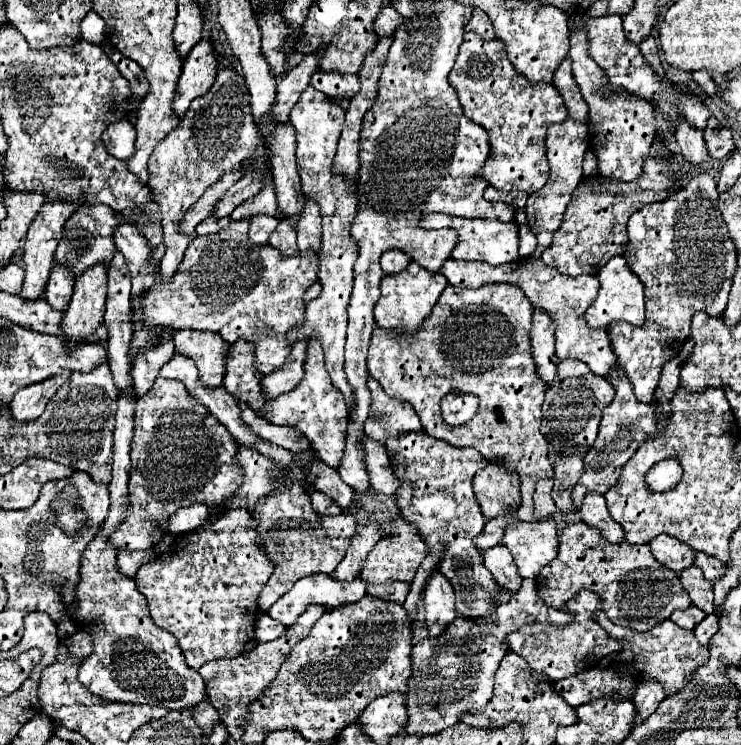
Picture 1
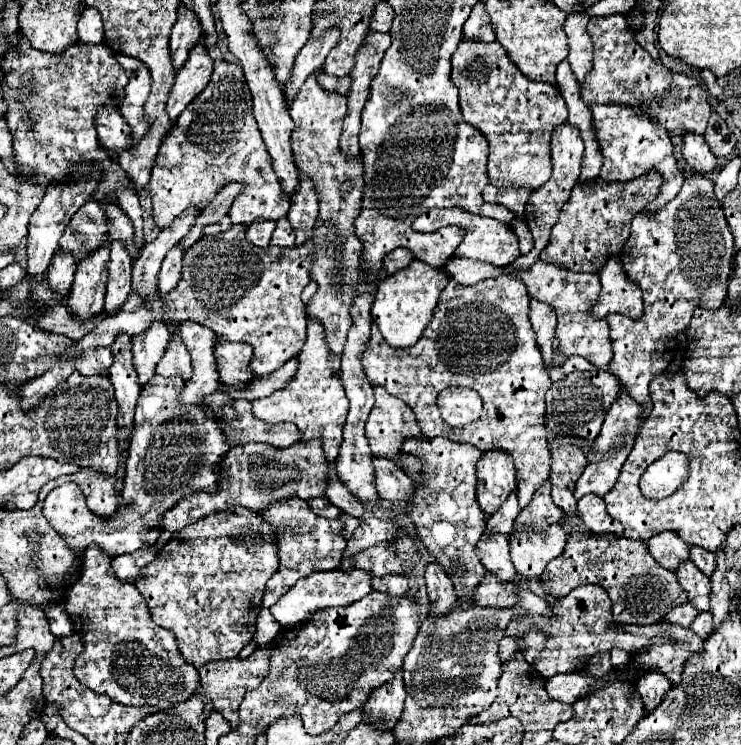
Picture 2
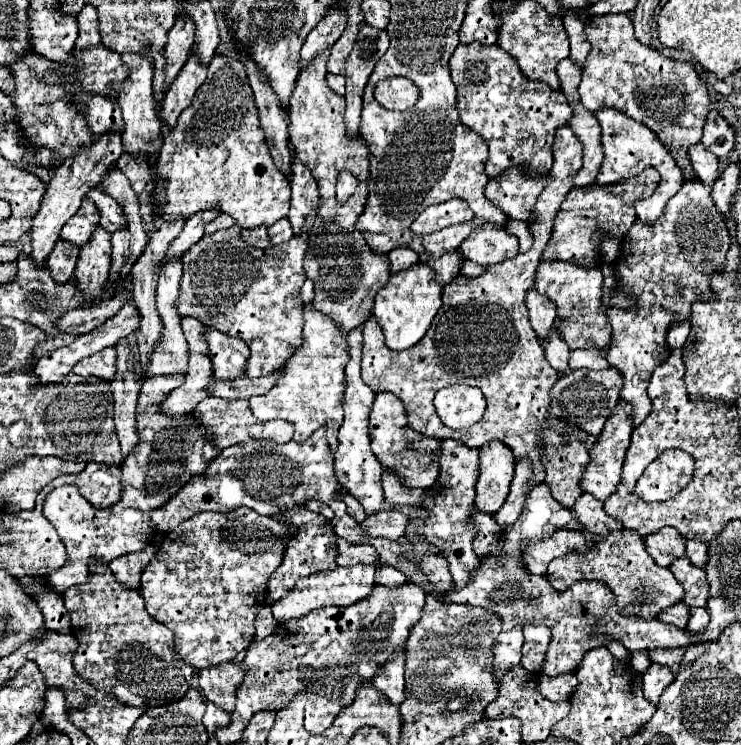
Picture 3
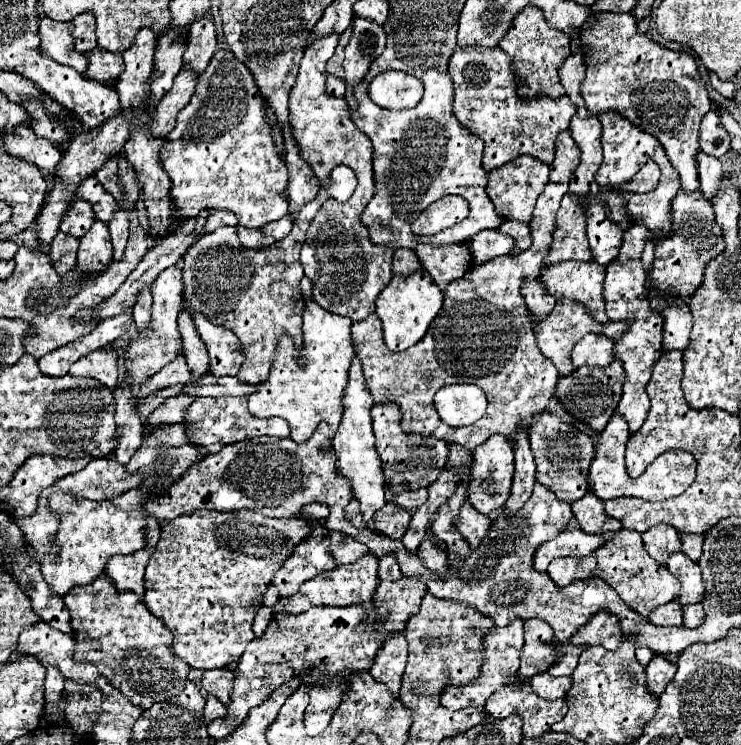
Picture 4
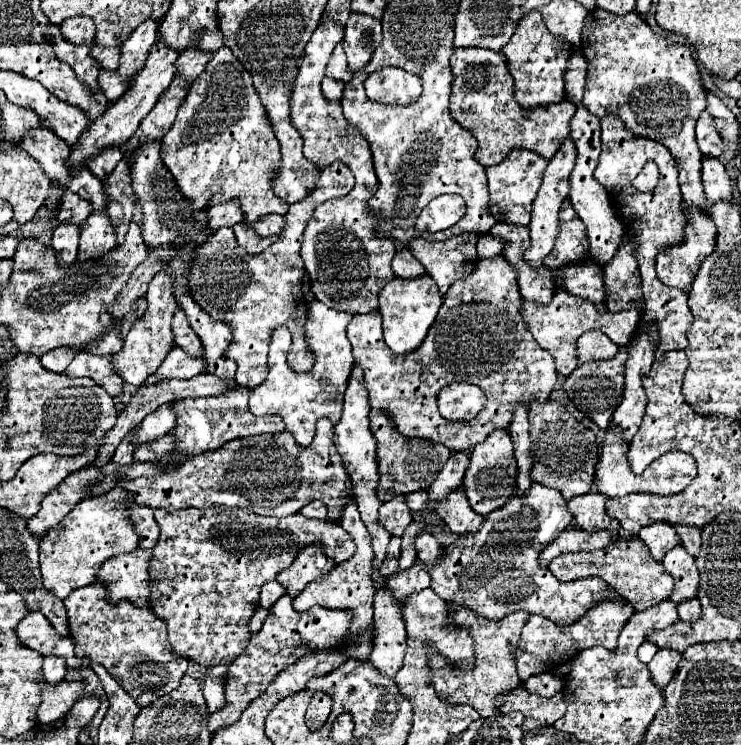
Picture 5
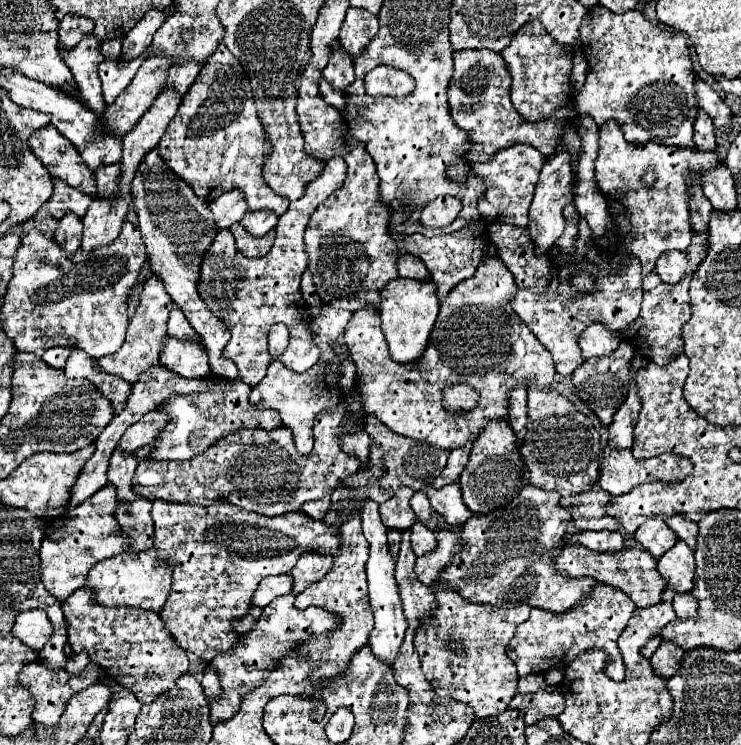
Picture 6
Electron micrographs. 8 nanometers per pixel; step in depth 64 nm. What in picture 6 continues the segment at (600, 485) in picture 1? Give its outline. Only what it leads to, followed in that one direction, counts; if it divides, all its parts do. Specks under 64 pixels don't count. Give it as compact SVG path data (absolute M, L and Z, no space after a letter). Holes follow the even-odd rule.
M604 450L604 460L600 466L600 488L610 492L612 496L620 496L624 492L630 492L634 486L646 482L648 464L656 462L652 460L636 460L632 456L632 450Z

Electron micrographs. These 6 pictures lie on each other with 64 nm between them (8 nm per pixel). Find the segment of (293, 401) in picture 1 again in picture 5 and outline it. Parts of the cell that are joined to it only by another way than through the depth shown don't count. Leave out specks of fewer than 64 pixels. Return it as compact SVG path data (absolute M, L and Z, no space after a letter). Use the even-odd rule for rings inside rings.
M314 300L308 310L306 322L306 342L316 354L314 368L310 372L298 374L286 364L286 356L274 354L274 332L270 340L268 356L268 378L250 392L250 412L254 414L278 414L284 418L286 430L294 436L300 446L310 446L316 430L316 420L320 416L330 418L334 424L342 414L342 396L354 366L352 348L346 338L346 326L352 320L352 314L326 308L322 302Z

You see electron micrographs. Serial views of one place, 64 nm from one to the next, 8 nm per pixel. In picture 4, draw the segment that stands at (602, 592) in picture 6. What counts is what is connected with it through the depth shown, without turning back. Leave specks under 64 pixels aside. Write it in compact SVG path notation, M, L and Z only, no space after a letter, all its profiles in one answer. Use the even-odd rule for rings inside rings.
M600 610L570 636L572 646L604 646L606 650L616 650L620 644L620 618L608 610ZM540 618L526 620L518 676L532 678L536 674L548 672L548 668L554 664L556 656L562 656L562 646L556 644L552 626Z

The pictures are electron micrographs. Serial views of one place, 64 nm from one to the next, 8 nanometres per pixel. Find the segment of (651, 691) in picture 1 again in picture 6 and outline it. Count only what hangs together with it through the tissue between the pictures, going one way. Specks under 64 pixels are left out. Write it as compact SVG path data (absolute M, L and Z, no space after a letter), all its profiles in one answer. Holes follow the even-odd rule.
M662 640L658 650L652 654L650 662L658 674L662 674L664 678L670 678L680 668L682 656L684 656L684 650L678 644L674 644L670 640Z

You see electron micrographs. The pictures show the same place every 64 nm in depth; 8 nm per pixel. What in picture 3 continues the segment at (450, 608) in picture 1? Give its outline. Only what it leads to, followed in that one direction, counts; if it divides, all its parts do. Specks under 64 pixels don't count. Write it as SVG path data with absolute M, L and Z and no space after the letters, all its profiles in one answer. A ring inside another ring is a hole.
M426 552L420 558L420 568L426 574L426 578L434 584L436 592L446 592L448 588L452 588L452 576L448 570L448 562L444 560L444 556L440 552Z

